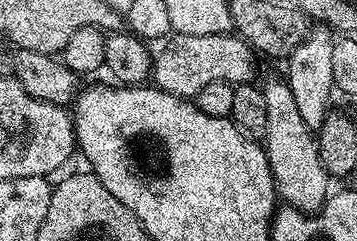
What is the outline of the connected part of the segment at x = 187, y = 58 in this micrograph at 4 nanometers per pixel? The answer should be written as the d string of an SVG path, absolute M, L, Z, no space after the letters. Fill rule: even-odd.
M233 32L216 35L184 35L171 36L165 42L166 49L157 50L152 61L152 81L159 89L177 97L197 98L204 87L225 83L242 85L253 82L255 50L250 44Z

